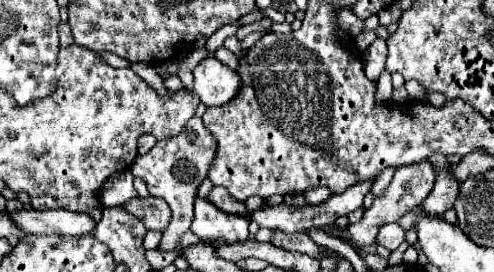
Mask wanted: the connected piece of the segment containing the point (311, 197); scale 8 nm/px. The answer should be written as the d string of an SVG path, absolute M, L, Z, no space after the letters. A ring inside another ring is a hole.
M319 186L304 193L305 203L315 205L315 203L319 203L319 201L325 201L325 199L328 199L331 195L332 193L327 187Z

